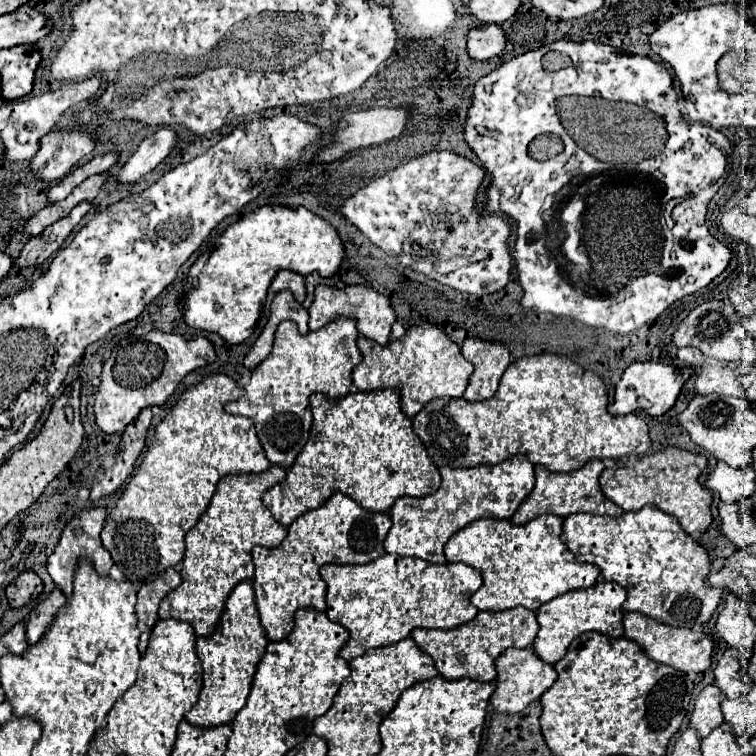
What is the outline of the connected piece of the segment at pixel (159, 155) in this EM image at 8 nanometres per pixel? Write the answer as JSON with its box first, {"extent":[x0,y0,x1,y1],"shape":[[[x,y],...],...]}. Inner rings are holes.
{"extent":[116,127,176,185],"shape":[[[160,127],[154,135],[144,139],[134,155],[120,167],[116,173],[116,181],[120,185],[132,185],[140,181],[146,173],[150,173],[176,145],[176,135],[168,127]]]}

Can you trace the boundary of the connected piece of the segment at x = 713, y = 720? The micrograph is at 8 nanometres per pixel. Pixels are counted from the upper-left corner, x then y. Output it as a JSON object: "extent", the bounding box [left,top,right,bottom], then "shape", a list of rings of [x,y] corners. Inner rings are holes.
{"extent":[690,683,724,737],"shape":[[[714,683],[706,685],[696,697],[690,723],[700,737],[710,735],[716,727],[722,725],[724,715],[720,711],[720,697],[722,697],[722,691]]]}

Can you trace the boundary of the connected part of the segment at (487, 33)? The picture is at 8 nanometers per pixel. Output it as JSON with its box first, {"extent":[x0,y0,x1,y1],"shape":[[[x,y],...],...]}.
{"extent":[466,25,506,61],"shape":[[[480,25],[468,31],[466,51],[472,59],[482,61],[482,59],[496,57],[500,55],[504,45],[506,45],[506,37],[498,25]]]}

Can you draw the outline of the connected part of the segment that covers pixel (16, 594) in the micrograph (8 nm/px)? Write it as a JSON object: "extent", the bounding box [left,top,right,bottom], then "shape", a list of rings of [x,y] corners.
{"extent":[6,571,44,609],"shape":[[[26,571],[14,583],[10,583],[6,587],[6,597],[8,597],[10,607],[18,609],[18,607],[24,607],[28,601],[38,599],[42,589],[44,589],[42,579],[36,573],[28,573]]]}

